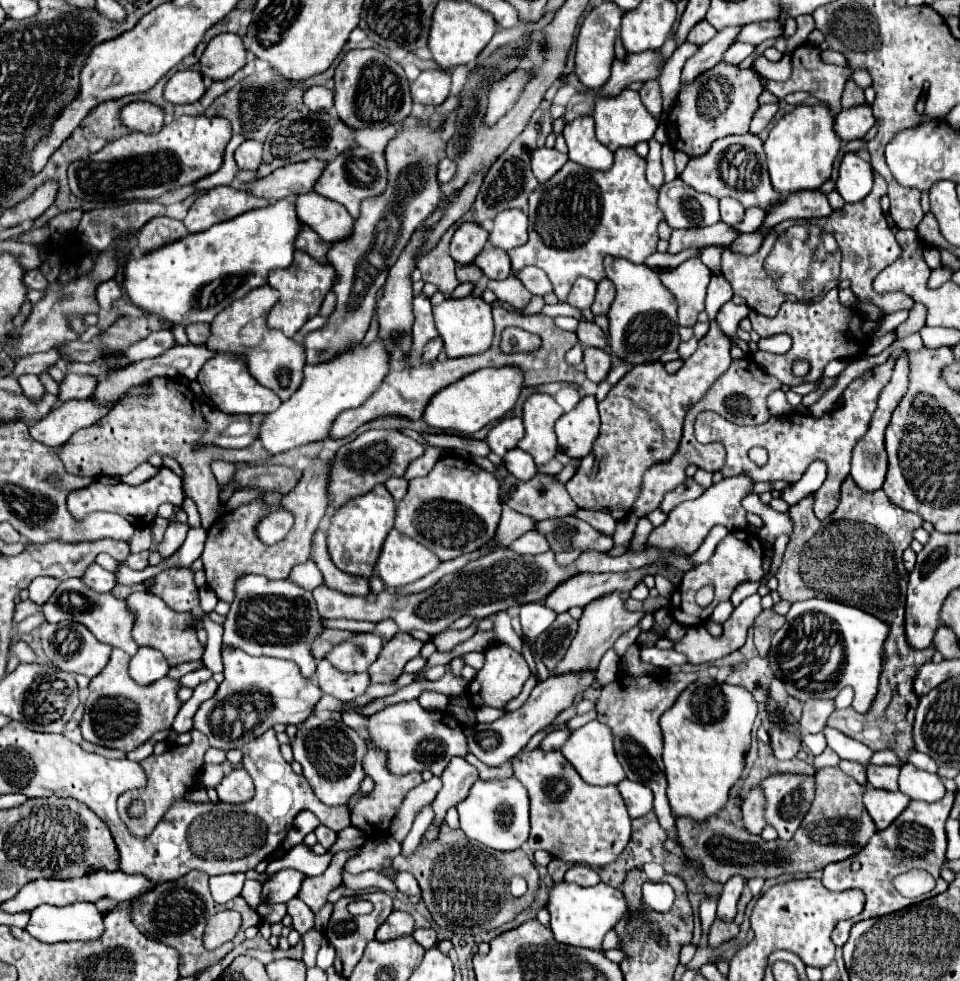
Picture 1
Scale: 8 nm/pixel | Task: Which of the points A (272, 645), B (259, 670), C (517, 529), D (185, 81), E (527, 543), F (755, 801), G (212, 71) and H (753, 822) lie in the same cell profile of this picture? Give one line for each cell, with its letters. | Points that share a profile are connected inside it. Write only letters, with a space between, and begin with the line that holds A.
A
B
C
D
E
F H
G

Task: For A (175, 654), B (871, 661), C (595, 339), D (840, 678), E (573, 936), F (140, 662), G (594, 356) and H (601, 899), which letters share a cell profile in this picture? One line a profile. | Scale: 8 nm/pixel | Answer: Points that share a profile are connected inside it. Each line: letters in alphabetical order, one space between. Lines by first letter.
A
B D
C
E H
F
G

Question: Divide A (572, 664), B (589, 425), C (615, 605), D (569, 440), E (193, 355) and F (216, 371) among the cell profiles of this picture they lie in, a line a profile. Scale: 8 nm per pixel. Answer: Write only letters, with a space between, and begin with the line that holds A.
A C
B D
E
F

